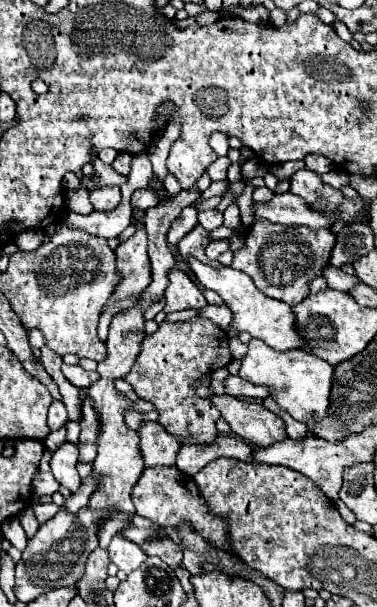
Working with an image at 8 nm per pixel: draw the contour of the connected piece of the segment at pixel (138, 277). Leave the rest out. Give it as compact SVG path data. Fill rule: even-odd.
M145 229L135 231L133 237L129 237L125 243L121 243L115 249L115 255L117 255L117 271L119 271L121 279L115 285L115 293L111 295L111 301L107 301L105 309L111 303L117 303L121 299L127 299L127 297L143 291L151 281Z

